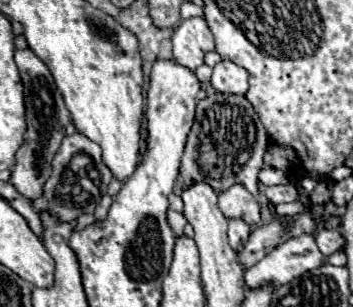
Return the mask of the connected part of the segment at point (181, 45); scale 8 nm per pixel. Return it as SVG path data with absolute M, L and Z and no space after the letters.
M191 17L181 21L171 41L173 41L173 59L191 71L203 65L203 55L207 51L215 49L211 29L203 17Z

